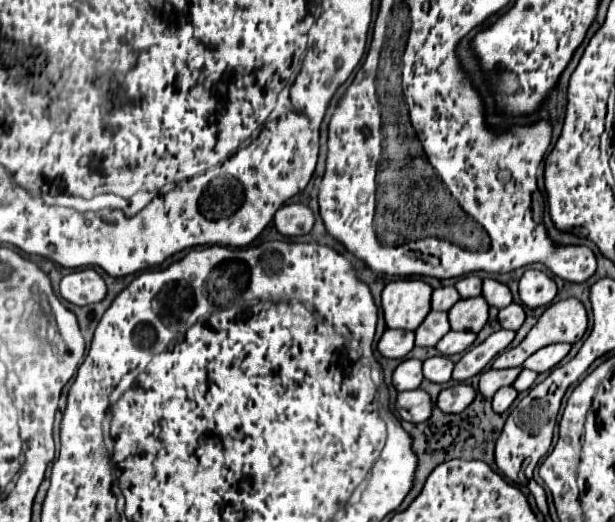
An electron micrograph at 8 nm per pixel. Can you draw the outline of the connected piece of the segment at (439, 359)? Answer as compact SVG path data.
M432 356L424 360L424 378L430 382L446 384L452 380L454 362L448 356Z

